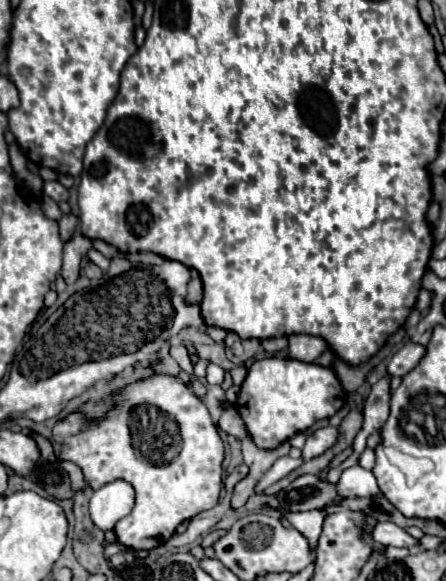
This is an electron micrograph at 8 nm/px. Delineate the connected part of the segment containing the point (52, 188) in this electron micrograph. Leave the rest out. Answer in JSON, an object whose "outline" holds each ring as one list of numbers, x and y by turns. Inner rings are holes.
{"outline":[[45,182,43,184,43,192,53,198,55,202,61,202,61,200,67,200,69,198,69,192,65,186,61,186,59,182]]}

